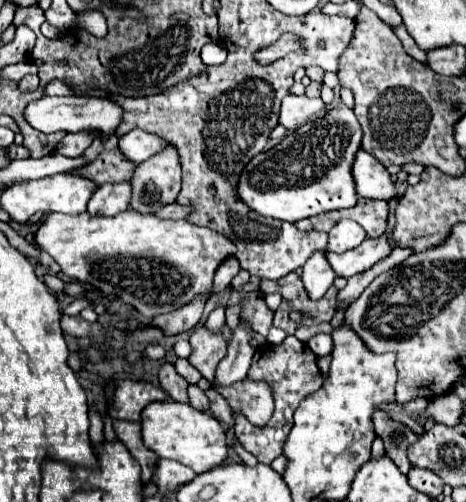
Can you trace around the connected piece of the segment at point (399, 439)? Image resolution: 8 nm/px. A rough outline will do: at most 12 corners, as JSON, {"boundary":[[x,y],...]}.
{"boundary":[[386,412],[374,414],[386,456],[402,474],[412,468],[406,448],[418,440],[408,426]]}

